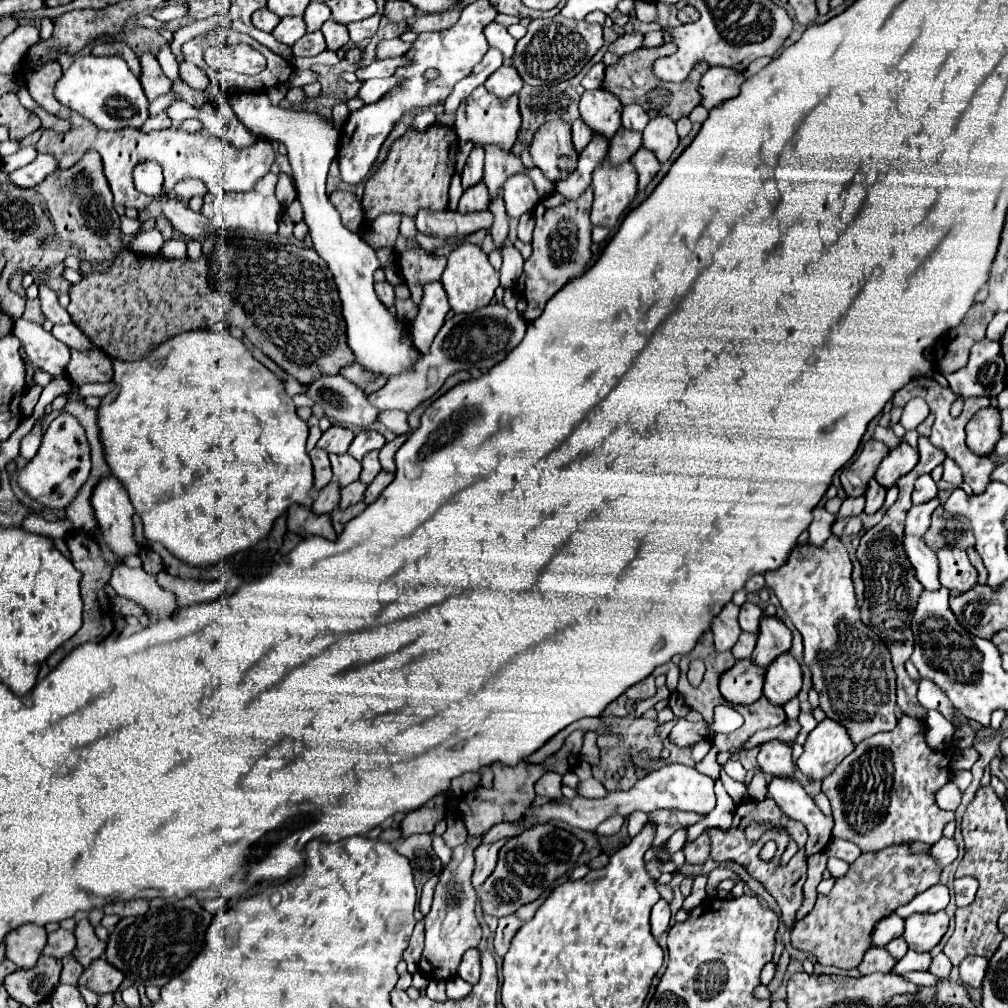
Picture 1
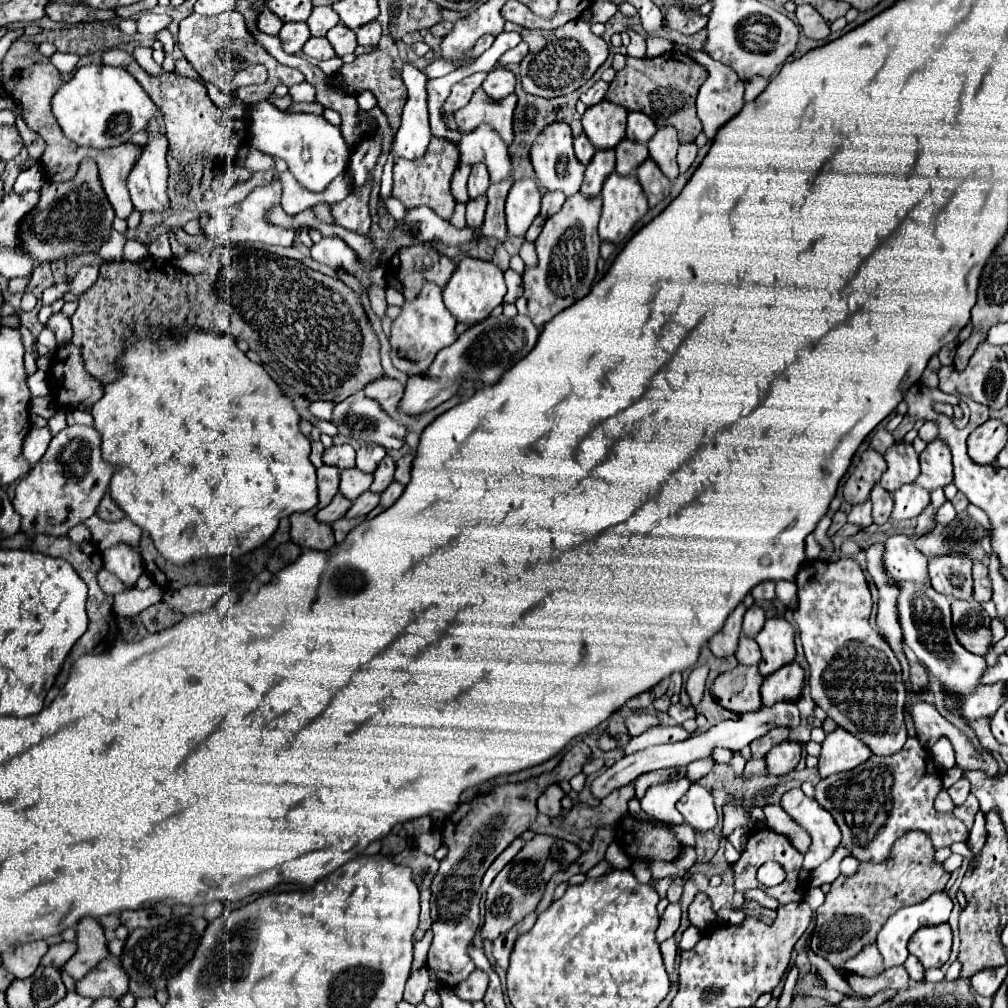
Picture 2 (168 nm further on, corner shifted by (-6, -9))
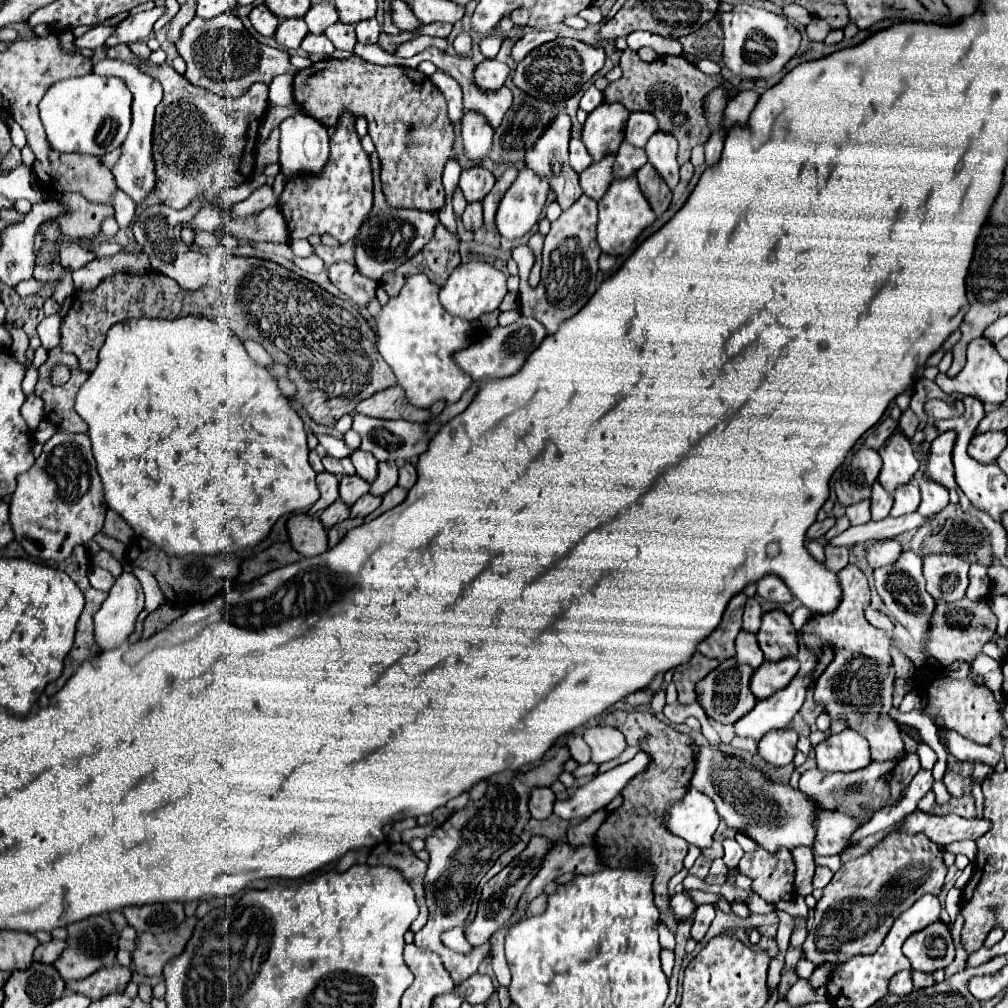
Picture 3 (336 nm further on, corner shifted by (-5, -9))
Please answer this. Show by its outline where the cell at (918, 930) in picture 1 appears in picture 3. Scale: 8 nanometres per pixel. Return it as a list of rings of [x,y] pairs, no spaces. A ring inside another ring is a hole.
[[[933,923],[909,937],[903,943],[903,953],[909,957],[913,969],[933,973],[947,967],[955,957],[953,939],[945,923]]]

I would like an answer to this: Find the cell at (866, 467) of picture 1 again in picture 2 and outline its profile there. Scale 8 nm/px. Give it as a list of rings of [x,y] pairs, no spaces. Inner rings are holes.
[[[866,449],[860,455],[860,461],[858,461],[856,469],[852,471],[852,475],[846,479],[846,483],[842,487],[844,499],[850,505],[864,503],[870,495],[870,489],[880,481],[884,471],[886,471],[884,457],[874,449]]]

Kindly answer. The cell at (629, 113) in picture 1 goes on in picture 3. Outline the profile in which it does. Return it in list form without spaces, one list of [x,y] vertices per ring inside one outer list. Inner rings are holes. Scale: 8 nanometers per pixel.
[[[631,113],[625,129],[625,141],[645,147],[649,137],[657,131],[657,119],[651,113]]]

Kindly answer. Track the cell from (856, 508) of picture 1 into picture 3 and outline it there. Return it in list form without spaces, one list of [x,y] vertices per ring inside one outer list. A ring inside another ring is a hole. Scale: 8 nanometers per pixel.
[[[859,501],[859,503],[855,503],[855,505],[849,505],[849,507],[847,507],[847,517],[849,517],[851,525],[867,523],[867,521],[871,519],[869,501]]]

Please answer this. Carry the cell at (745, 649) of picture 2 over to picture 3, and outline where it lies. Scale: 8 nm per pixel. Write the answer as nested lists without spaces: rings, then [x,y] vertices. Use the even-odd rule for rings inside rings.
[[[741,631],[737,635],[737,641],[735,641],[735,647],[737,647],[737,661],[745,663],[745,665],[751,665],[753,669],[757,669],[765,657],[759,649],[759,643],[757,643],[757,637],[753,633],[745,633]]]

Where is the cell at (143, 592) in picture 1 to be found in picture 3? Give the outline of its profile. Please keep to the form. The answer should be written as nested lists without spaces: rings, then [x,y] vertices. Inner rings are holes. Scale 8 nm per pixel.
[[[93,567],[91,573],[89,573],[89,581],[91,581],[91,585],[93,585],[95,589],[99,589],[99,591],[109,591],[111,585],[115,583],[115,577],[113,577],[109,571],[105,571],[105,569]]]

